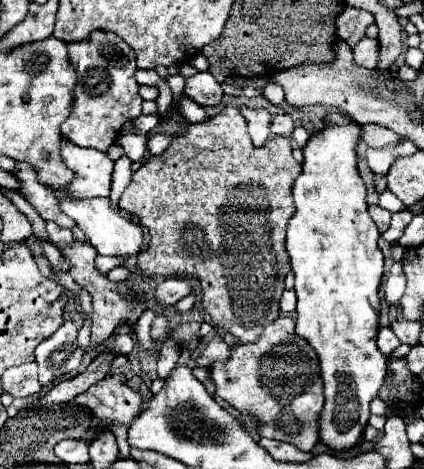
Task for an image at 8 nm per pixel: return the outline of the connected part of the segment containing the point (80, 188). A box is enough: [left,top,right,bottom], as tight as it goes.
[61,138,113,200]

